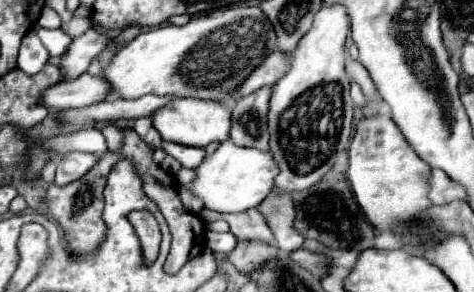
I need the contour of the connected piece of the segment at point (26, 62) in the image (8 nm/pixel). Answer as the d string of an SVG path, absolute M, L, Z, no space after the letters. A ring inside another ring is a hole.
M28 31L28 35L22 39L20 55L16 61L16 69L24 71L26 75L36 75L42 71L42 67L48 63L50 55L46 47L40 43L38 35L34 31Z

